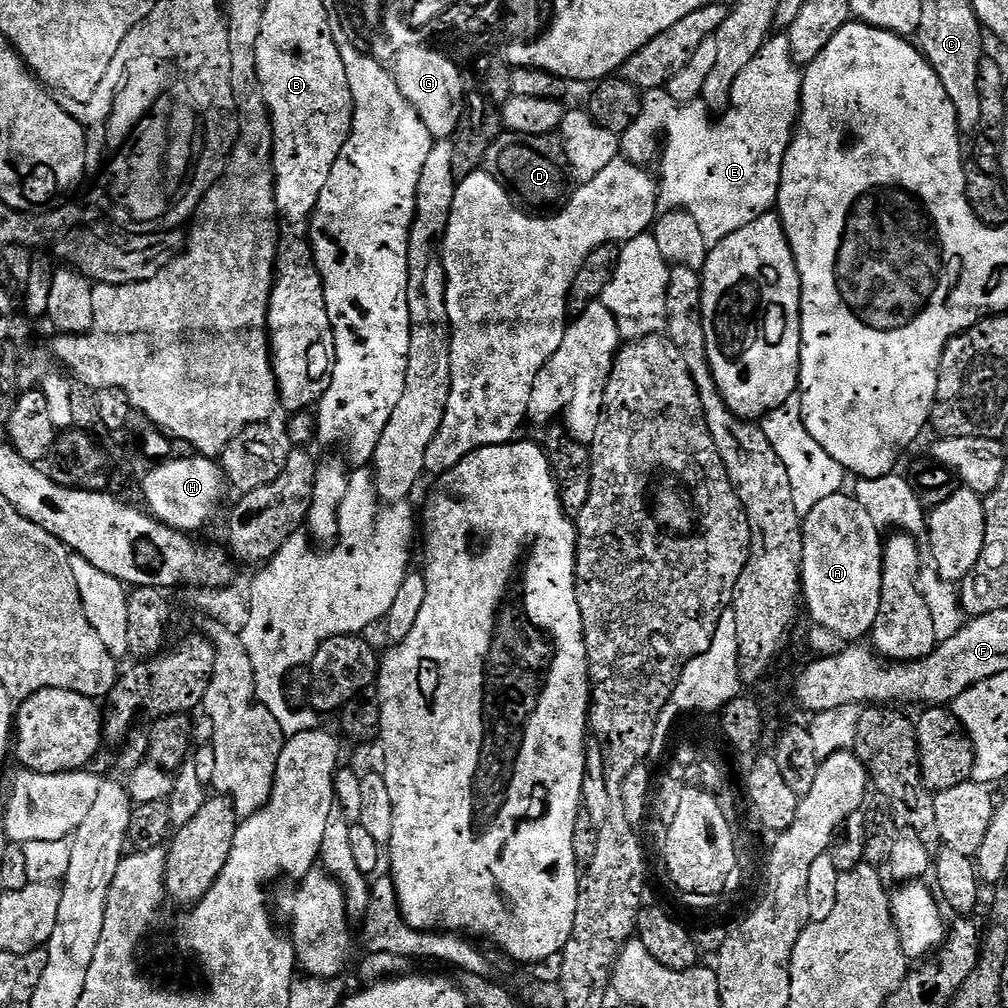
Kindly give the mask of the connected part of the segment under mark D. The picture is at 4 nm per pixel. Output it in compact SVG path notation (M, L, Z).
M501 131L490 150L486 150L482 168L503 188L511 189L515 199L528 210L559 209L569 199L574 188L574 177L568 166L564 141L556 134L517 136L515 132Z

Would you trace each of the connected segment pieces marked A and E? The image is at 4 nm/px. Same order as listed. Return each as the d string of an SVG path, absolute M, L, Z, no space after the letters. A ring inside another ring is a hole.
M843 491L834 493L830 498L818 502L814 510L808 512L802 520L804 529L804 553L800 563L802 581L802 604L812 615L812 624L817 628L825 628L833 637L840 636L844 642L860 642L869 635L882 606L882 574L884 573L884 545L882 530L862 510L855 495L844 496Z
M773 35L762 46L762 50L758 50L758 54L754 58L754 62L750 62L750 66L746 66L746 70L742 70L742 74L738 74L738 78L734 82L734 90L732 91L732 103L727 112L719 117L717 124L711 124L710 113L703 103L678 105L669 98L664 88L655 88L653 92L643 93L640 102L640 117L634 122L634 126L630 126L630 130L622 133L622 152L627 159L633 164L641 166L647 165L647 160L652 159L656 154L656 143L660 140L660 135L664 135L664 153L660 156L660 172L658 171L658 204L664 210L683 210L694 218L694 222L698 222L698 226L702 230L705 240L709 245L717 244L722 238L726 238L730 234L734 234L734 230L742 230L742 226L750 226L750 222L754 222L758 218L769 215L775 209L776 199L778 198L778 190L780 189L780 175L782 174L782 162L786 158L788 148L792 144L792 133L796 130L796 122L800 119L800 95L802 94L802 68L801 65L794 62L792 51L790 50L790 42L787 35Z

